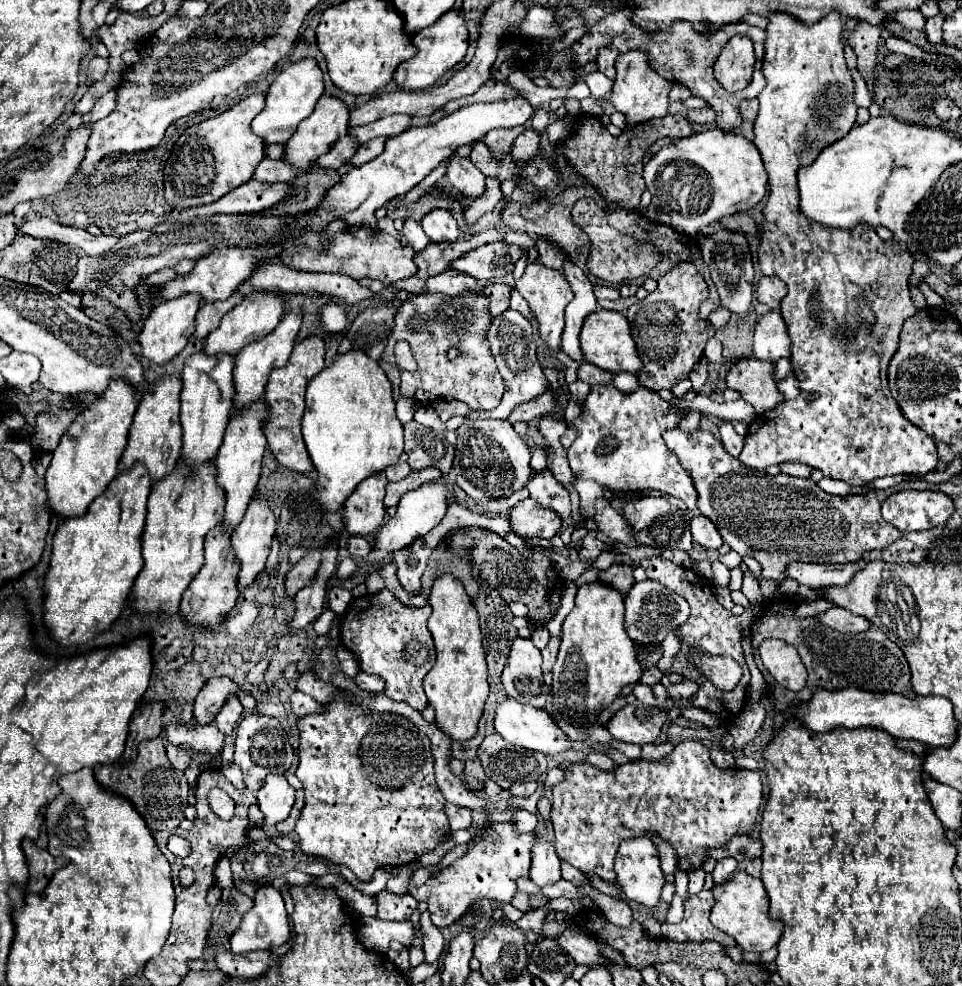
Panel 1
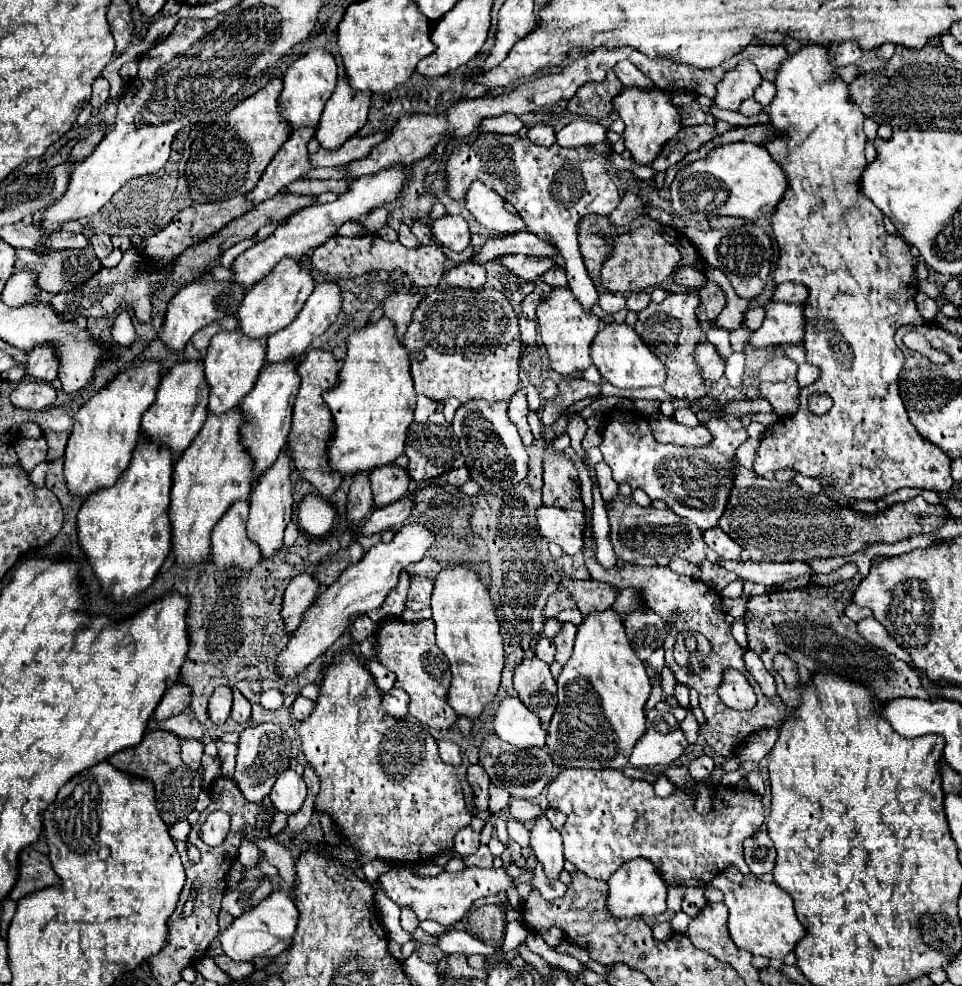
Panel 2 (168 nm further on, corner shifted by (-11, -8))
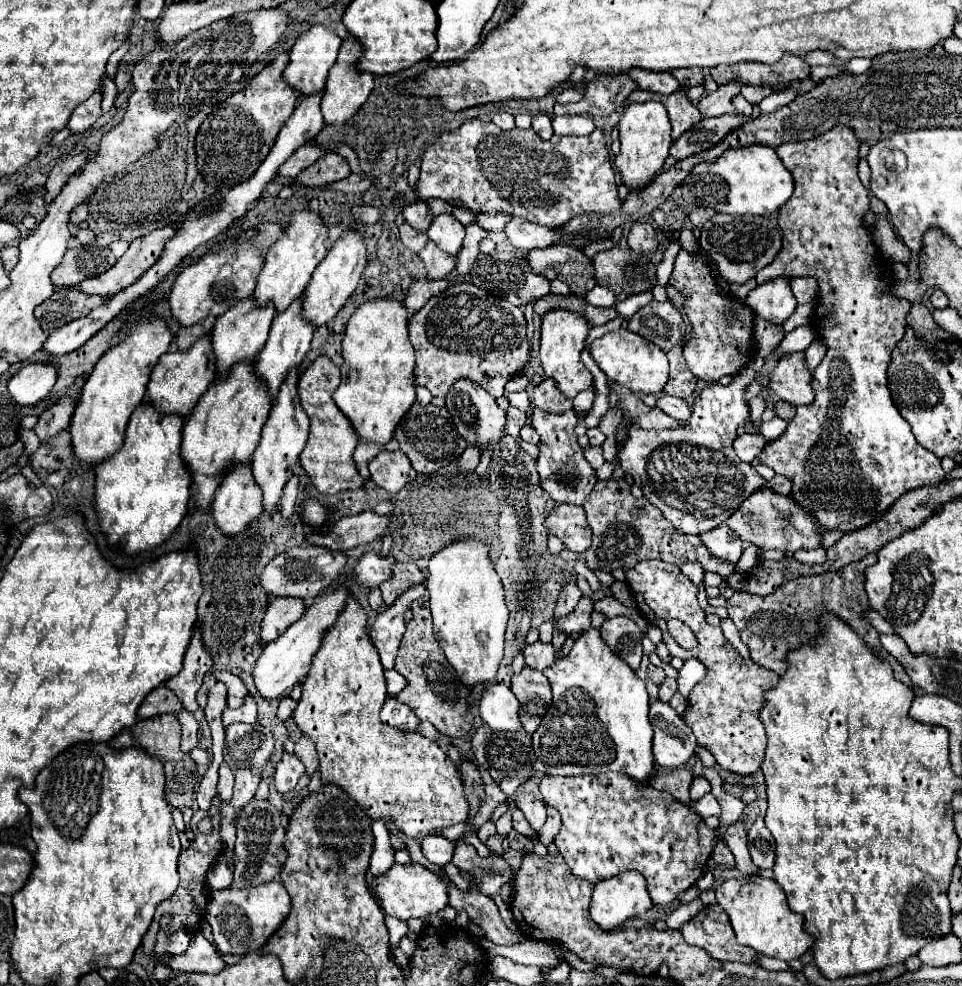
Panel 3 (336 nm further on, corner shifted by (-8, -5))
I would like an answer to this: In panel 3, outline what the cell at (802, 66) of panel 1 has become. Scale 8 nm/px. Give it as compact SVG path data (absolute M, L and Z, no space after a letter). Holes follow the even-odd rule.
M836 126L832 128L832 132L826 132L824 136L818 136L818 138L812 138L812 140L804 140L804 142L794 142L794 144L782 144L776 148L780 160L784 162L784 166L790 170L790 174L794 176L794 194L790 196L790 200L780 208L778 212L778 224L784 232L782 236L782 250L776 254L776 258L764 266L758 274L756 274L756 280L758 284L764 284L766 280L770 278L778 278L778 276L788 276L788 278L794 278L796 274L812 274L818 278L820 282L820 296L818 296L818 304L816 304L816 310L812 314L812 320L810 320L810 326L814 328L816 334L820 334L826 344L828 344L828 352L824 356L824 360L820 362L820 366L816 368L814 372L814 380L812 380L812 388L816 392L816 398L810 406L798 406L796 410L796 416L790 420L786 432L776 438L774 442L768 442L760 454L762 458L762 464L770 466L776 474L782 474L786 476L790 482L792 482L792 490L790 490L790 496L800 504L800 508L804 508L808 514L812 514L818 522L818 528L820 530L840 530L844 534L848 532L854 532L854 530L860 530L868 524L872 524L874 520L882 518L888 508L906 492L910 490L916 490L916 488L922 488L922 486L936 486L944 480L944 470L940 466L940 460L928 452L926 448L920 448L920 444L914 440L914 434L908 426L908 422L900 416L900 412L896 412L896 406L892 404L892 398L890 398L890 392L886 388L886 368L890 364L890 354L892 350L896 348L896 344L904 338L904 332L906 332L906 314L910 310L910 302L908 300L900 300L900 298L894 298L890 296L890 284L894 284L892 280L892 272L886 268L886 266L880 266L880 252L876 250L874 242L872 242L872 236L870 236L870 230L862 224L862 216L870 210L870 200L868 200L868 190L862 186L860 178L858 178L858 146L860 142L856 140L854 132L846 126Z

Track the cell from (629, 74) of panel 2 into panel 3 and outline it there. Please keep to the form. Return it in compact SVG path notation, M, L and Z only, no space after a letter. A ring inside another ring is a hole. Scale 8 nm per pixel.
M634 68L628 74L642 90L652 90L660 94L674 94L678 90L684 90L686 84L678 82L672 72L640 72L640 68Z

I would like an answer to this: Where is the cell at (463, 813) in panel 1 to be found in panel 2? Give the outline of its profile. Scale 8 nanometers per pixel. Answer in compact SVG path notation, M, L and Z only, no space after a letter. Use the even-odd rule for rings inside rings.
M471 825L463 827L461 831L457 831L455 835L455 851L463 857L463 855L471 855L477 851L479 847L479 831L475 831Z

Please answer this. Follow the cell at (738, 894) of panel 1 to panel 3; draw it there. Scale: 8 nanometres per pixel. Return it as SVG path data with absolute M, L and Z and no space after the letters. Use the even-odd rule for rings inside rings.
M754 876L726 878L716 884L716 902L726 910L740 944L754 948L758 954L792 962L812 948L814 938L804 932L804 918L788 908L786 894L776 880Z

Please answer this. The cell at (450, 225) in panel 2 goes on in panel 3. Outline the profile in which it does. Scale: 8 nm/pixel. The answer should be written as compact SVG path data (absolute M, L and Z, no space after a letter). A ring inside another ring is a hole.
M440 214L432 220L432 226L428 228L428 236L438 248L456 256L462 248L464 226L452 214Z

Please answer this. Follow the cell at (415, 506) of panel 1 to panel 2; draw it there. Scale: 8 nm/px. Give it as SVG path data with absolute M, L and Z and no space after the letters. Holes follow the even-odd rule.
M423 521L405 523L389 543L373 545L367 551L365 559L361 559L357 565L349 565L331 587L319 593L317 601L307 609L307 615L303 615L303 623L293 633L287 649L283 649L277 659L279 673L283 677L295 677L339 639L339 635L347 629L351 615L371 613L379 609L383 599L389 595L389 591L397 587L399 573L409 563L421 561L425 551L433 545L433 541L435 541L435 533L427 523Z

